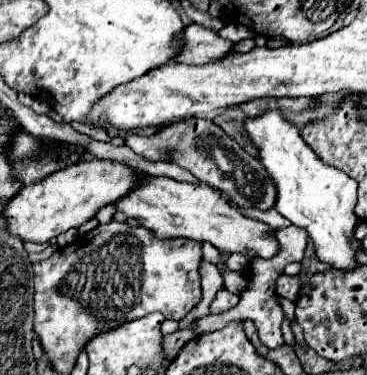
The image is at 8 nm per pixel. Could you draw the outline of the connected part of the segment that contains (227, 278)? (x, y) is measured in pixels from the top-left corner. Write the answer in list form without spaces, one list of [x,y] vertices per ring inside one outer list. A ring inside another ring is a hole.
[[[226,265],[220,269],[220,273],[222,273],[222,277],[224,277],[224,287],[226,287],[226,289],[230,289],[232,293],[240,295],[240,293],[246,289],[248,279],[246,279],[246,275],[244,275],[244,273],[230,271]]]

